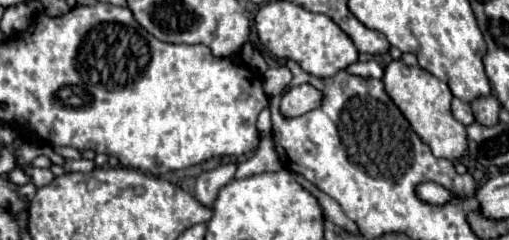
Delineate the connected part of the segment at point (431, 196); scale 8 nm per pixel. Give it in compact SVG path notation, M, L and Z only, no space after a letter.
M423 183L423 185L419 185L419 187L417 187L417 195L419 195L423 201L435 203L435 205L443 205L443 203L447 203L447 201L453 197L445 187L441 187L441 185L437 185L437 183Z

